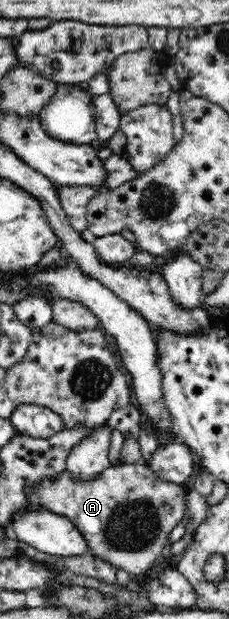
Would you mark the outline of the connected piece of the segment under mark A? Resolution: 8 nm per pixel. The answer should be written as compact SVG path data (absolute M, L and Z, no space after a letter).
M146 464L111 465L95 479L76 482L64 469L53 481L26 489L31 504L67 516L83 533L96 558L134 576L150 570L169 542L172 528L184 520L186 503L181 485L162 480Z

